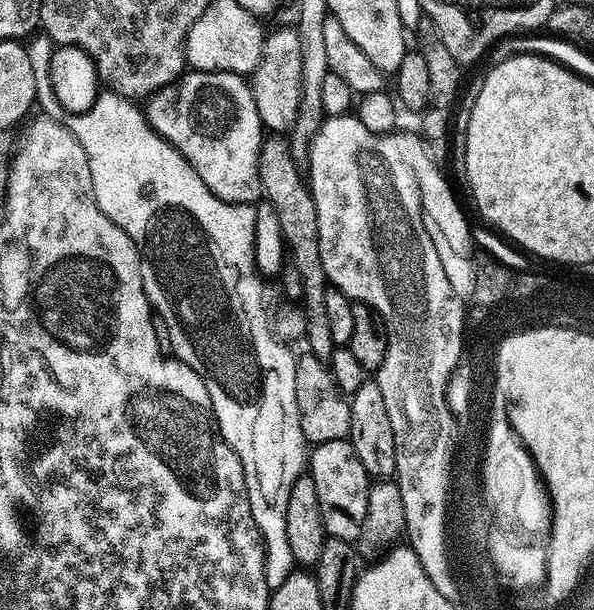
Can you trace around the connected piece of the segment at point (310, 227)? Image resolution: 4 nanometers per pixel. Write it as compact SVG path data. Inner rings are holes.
M272 132L260 143L260 155L258 156L258 176L260 177L260 188L263 197L274 208L278 216L281 234L284 237L287 257L290 259L291 269L298 272L302 278L302 313L305 320L304 338L308 342L307 349L314 356L328 360L333 352L332 337L330 336L330 323L326 316L326 288L329 286L326 268L322 268L322 252L318 248L318 212L314 208L312 192L308 188L305 175L296 167L298 161L294 153L294 147L287 137L280 132Z

